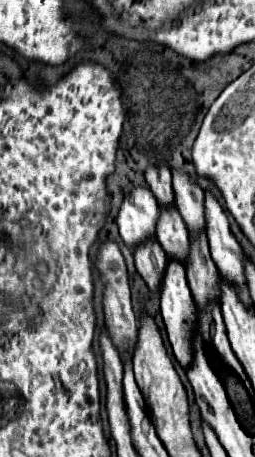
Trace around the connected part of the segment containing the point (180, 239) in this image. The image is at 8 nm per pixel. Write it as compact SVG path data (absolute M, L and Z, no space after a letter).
M175 204L159 208L155 234L167 256L177 256L177 260L183 262L183 248L187 248L187 226Z

